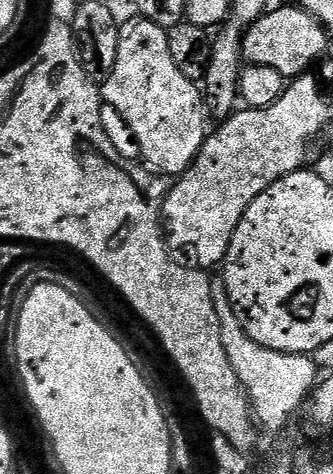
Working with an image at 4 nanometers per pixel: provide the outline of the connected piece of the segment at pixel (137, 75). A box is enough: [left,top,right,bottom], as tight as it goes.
[111,18,206,178]

